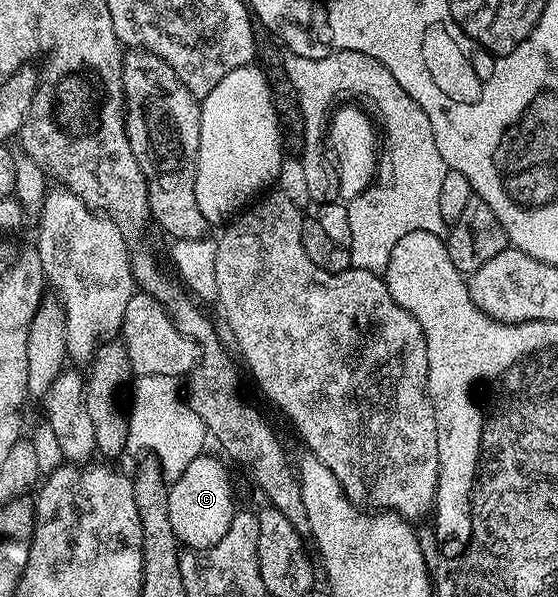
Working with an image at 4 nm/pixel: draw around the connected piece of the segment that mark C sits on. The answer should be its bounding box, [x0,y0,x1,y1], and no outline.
[168,454,236,550]

